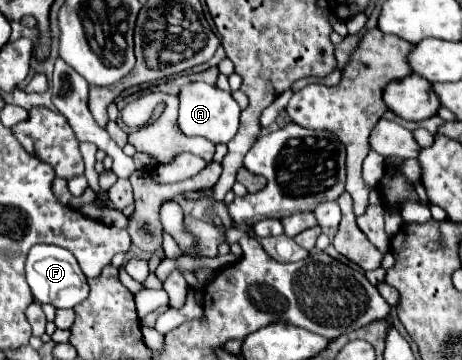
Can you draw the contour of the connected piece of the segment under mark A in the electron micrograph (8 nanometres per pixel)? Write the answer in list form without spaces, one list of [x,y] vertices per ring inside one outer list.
[[[191,82],[179,90],[179,128],[187,136],[201,136],[213,144],[227,144],[239,128],[239,106],[231,98],[231,92],[219,90],[205,82]]]

